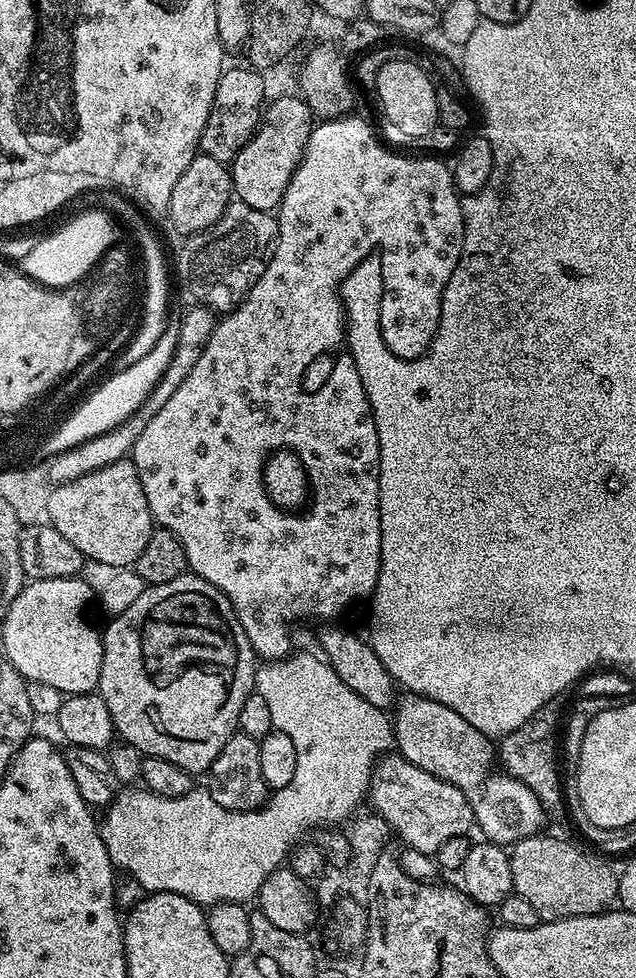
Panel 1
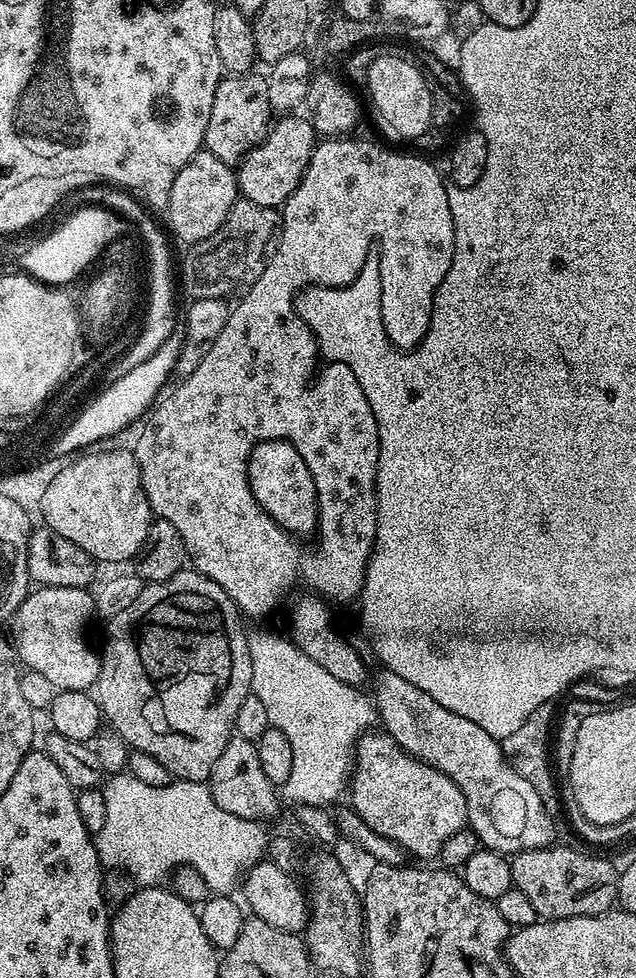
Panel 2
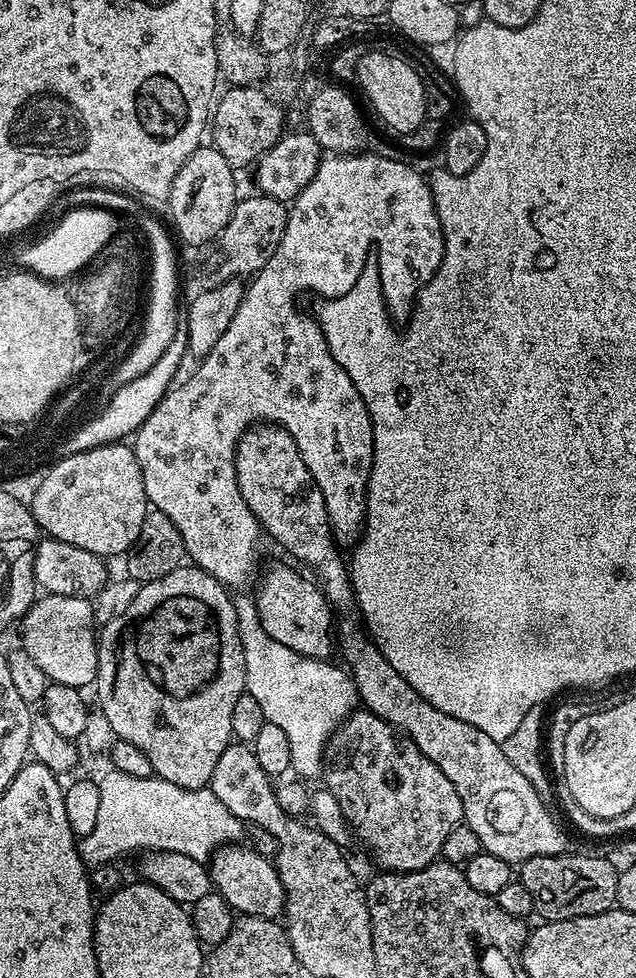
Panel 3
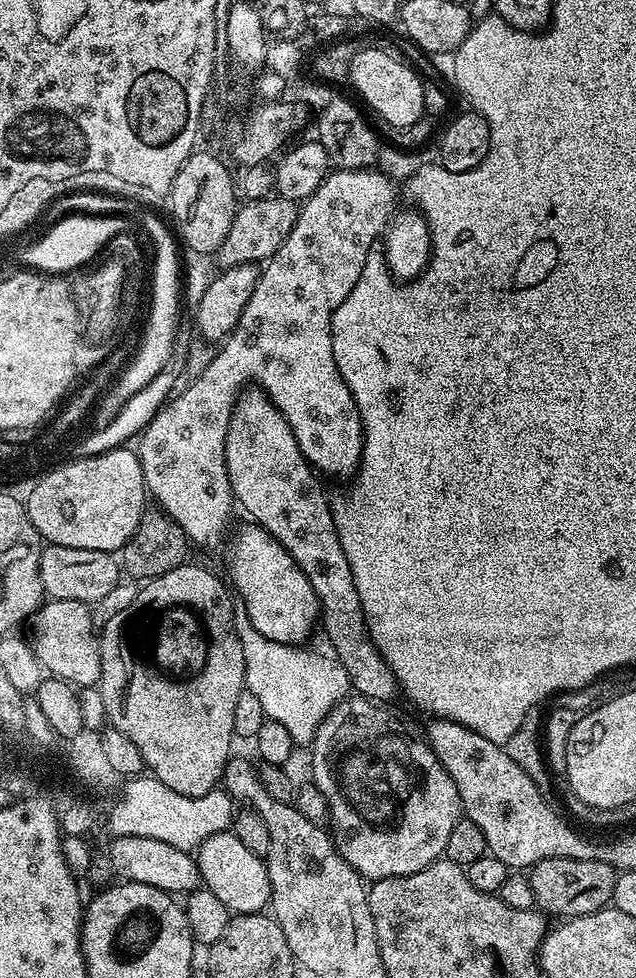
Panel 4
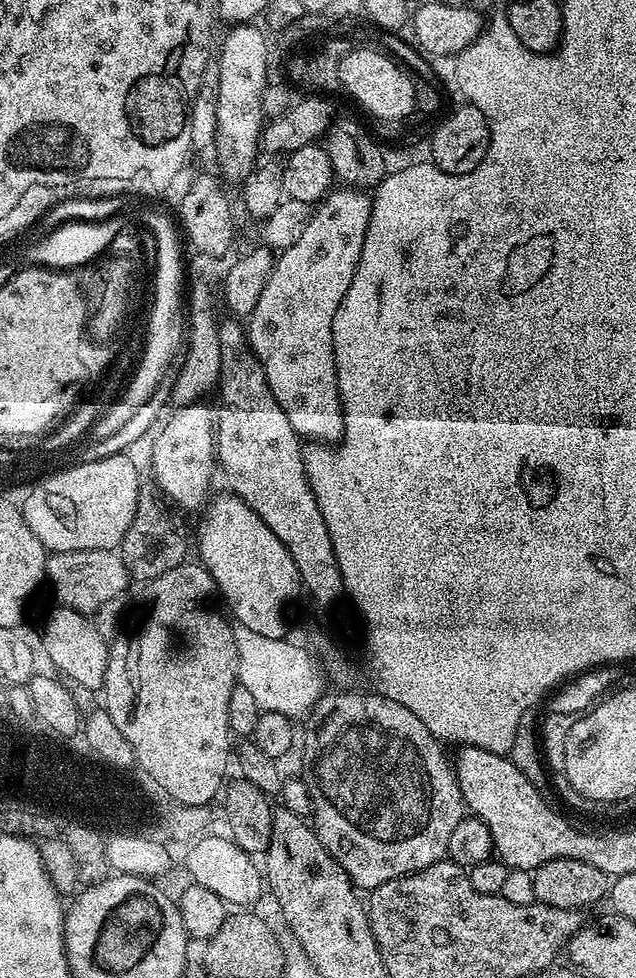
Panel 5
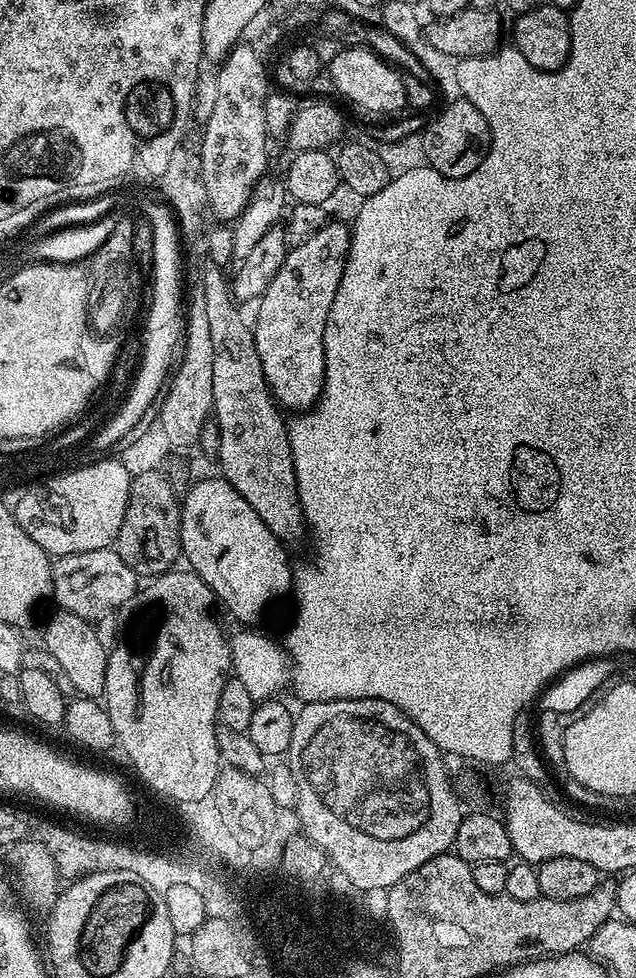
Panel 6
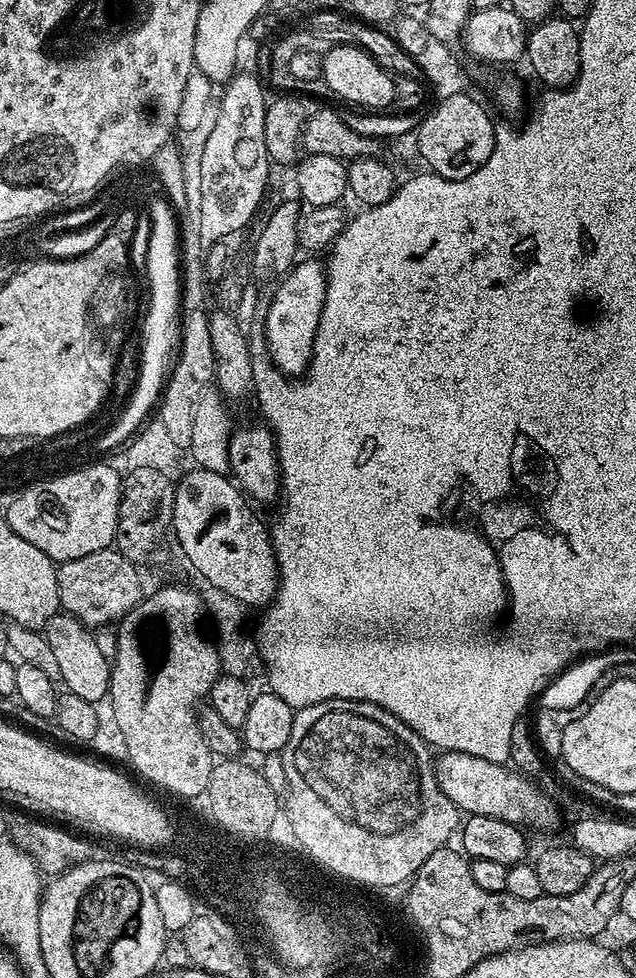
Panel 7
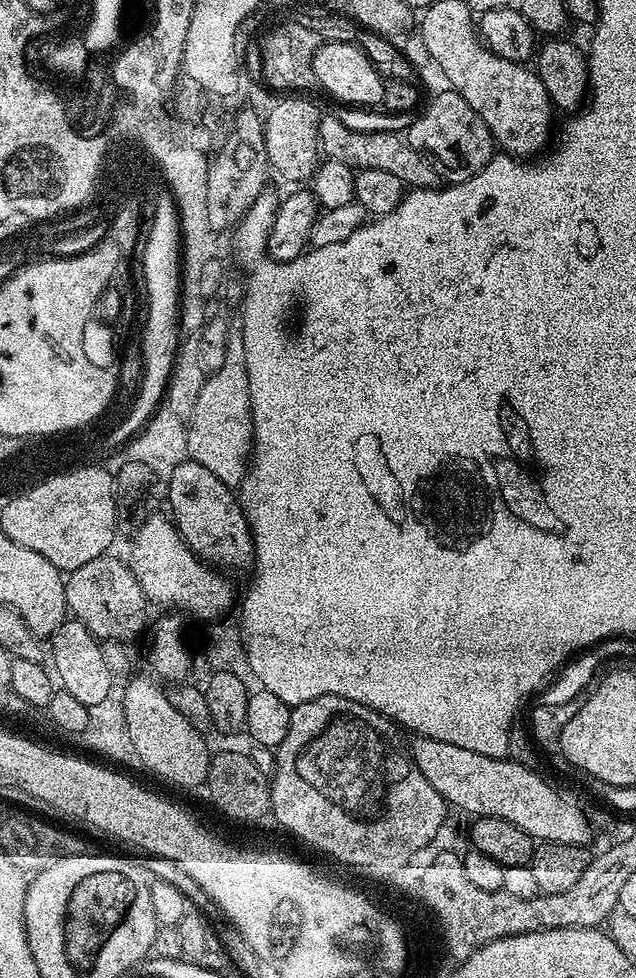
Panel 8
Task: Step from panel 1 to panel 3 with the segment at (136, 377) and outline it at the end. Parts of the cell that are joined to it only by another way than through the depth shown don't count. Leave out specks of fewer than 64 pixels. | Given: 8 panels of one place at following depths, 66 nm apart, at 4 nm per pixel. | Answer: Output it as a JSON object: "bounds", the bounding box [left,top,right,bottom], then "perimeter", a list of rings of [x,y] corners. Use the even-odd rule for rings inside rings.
{"bounds":[59,306,189,456],"perimeter":[[[182,306],[176,312],[174,338],[171,339],[170,345],[166,346],[166,351],[161,358],[158,358],[150,370],[142,374],[140,378],[136,378],[126,386],[122,386],[121,390],[116,391],[108,401],[106,412],[97,414],[99,419],[95,424],[88,425],[88,428],[84,428],[81,433],[73,431],[69,440],[64,445],[59,445],[59,455],[73,456],[103,444],[119,443],[131,437],[140,428],[142,422],[153,413],[154,407],[175,383],[176,374],[179,372],[184,358],[188,356],[188,344],[189,314],[187,307]]]}

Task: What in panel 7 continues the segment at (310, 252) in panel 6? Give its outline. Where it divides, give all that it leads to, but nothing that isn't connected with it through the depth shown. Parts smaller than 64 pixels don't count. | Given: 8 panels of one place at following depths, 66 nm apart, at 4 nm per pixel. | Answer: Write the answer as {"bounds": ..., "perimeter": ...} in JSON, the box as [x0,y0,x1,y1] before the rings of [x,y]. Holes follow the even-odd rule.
{"bounds":[262,258,328,378],"perimeter":[[[316,258],[304,259],[279,281],[281,284],[272,298],[273,304],[264,316],[262,329],[262,335],[268,345],[268,355],[271,356],[273,364],[289,378],[303,377],[308,371],[308,365],[312,363],[312,347],[318,322],[322,318],[322,306],[328,285],[325,265],[321,261],[319,264],[316,261],[319,259]]]}

